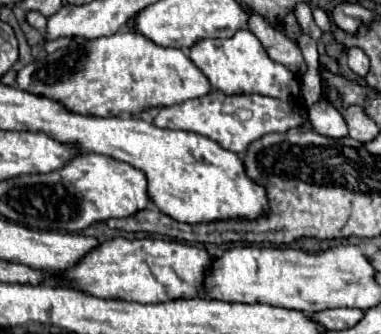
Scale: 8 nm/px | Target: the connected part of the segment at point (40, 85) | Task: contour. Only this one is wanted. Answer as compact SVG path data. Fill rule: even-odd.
M115 32L111 36L93 38L93 40L73 38L67 50L57 50L55 54L49 54L47 58L21 68L17 74L17 86L21 90L59 100L77 114L121 116L121 118L135 116L149 108L173 106L189 98L207 96L211 92L211 84L207 76L181 50L157 46L145 36L135 32Z

